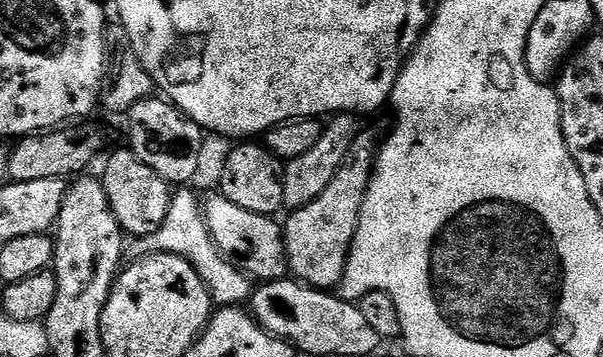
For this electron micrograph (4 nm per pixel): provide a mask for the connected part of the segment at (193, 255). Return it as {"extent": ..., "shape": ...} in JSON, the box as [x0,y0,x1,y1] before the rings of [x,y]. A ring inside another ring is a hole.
{"extent":[124,188,254,307],"shape":[[[189,188],[178,190],[181,191],[178,194],[176,191],[169,199],[167,220],[163,220],[161,227],[153,234],[142,238],[133,238],[125,247],[124,257],[136,260],[145,258],[149,254],[174,254],[187,260],[187,264],[191,264],[191,268],[195,268],[195,272],[199,272],[203,284],[209,289],[210,298],[218,307],[241,306],[248,303],[249,299],[253,297],[254,279],[243,273],[233,263],[228,262],[220,248],[213,242],[205,223],[202,199],[200,197],[197,199]]]}

